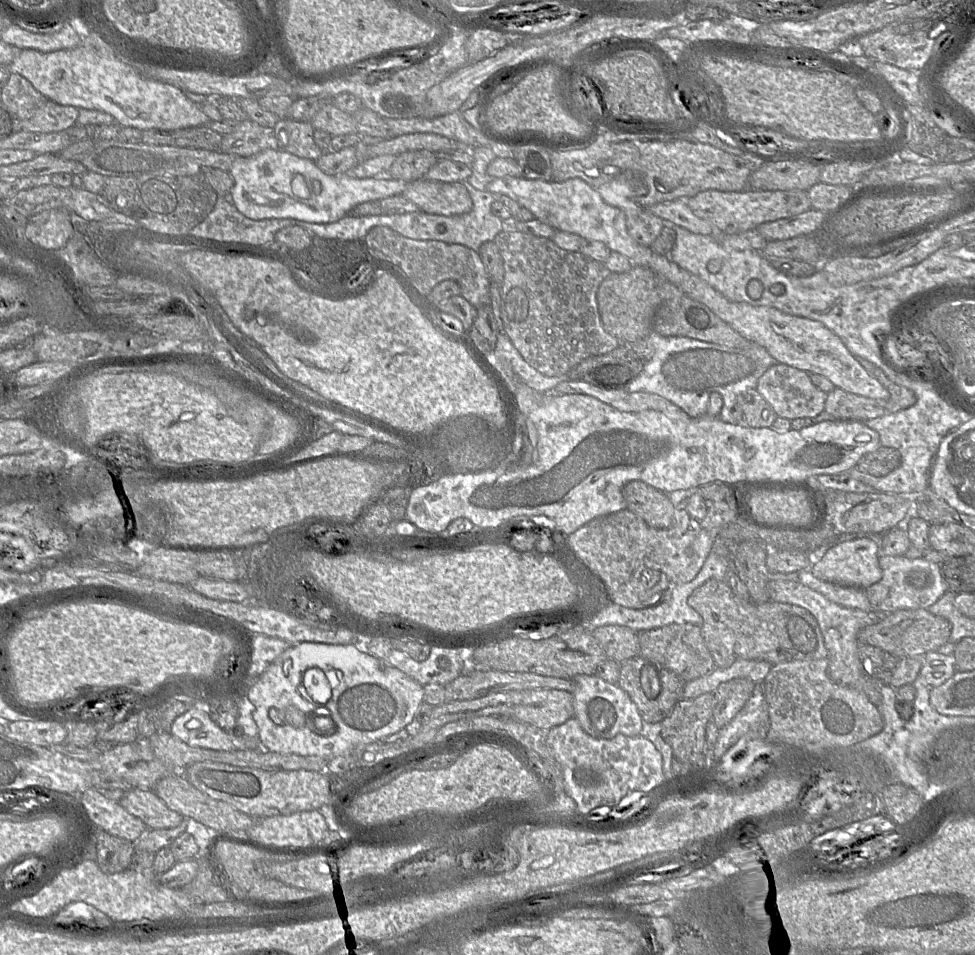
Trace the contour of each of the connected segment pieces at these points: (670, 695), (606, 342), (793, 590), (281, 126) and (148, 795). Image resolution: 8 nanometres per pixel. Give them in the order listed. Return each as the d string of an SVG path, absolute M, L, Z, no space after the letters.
M639 655L620 663L617 685L635 703L643 721L656 723L662 722L671 713L674 706L683 699L686 682L673 671Z
M503 230L493 241L504 264L504 332L529 365L546 376L565 375L584 359L620 346L603 328L598 311L598 288L611 273L603 262L561 249L549 238L516 230Z
M769 580L768 595L771 601L796 605L809 611L819 625L828 651L828 676L830 679L838 685L863 691L872 704L881 707L880 688L882 685L890 684L900 658L884 652L884 660L879 669L879 679L868 678L863 672L859 659L857 635L862 628L877 623L884 614L879 614L875 610L867 612L840 606L798 581Z
M282 118L274 127L279 142L279 150L287 151L300 158L318 160L322 151L314 141L314 131L310 122Z
M132 788L120 804L132 815L142 820L148 829L175 828L184 817L169 809L153 790Z

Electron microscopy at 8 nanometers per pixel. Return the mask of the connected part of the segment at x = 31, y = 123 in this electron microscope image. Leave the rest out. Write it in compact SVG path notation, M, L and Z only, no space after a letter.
M11 73L7 83L2 88L1 101L18 117L21 129L31 132L65 131L77 123L79 116L79 108L52 101L37 91L30 81L18 73Z

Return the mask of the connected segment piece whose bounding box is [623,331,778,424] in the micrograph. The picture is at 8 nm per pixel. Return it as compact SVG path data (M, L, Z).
M654 331L646 339L654 347L654 355L649 361L645 362L641 373L623 390L657 394L677 405L692 418L706 415L711 395L718 393L723 399L723 406L718 415L719 419L725 423L738 424L732 415L732 407L736 403L737 396L749 389L756 389L759 378L764 372L778 363L764 347L758 344L751 344L749 347L728 347L683 336L665 337Z

